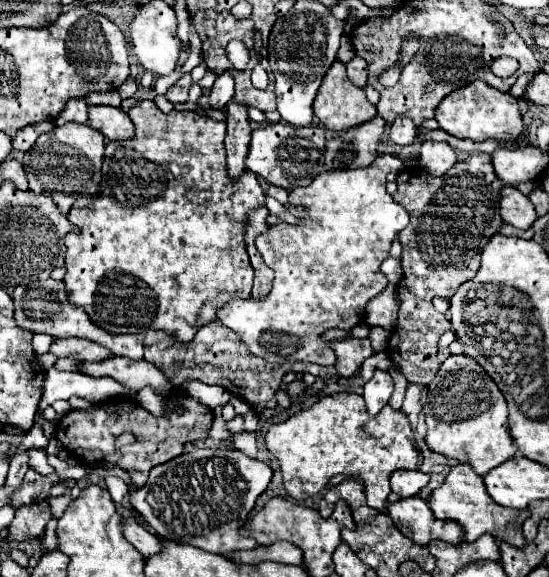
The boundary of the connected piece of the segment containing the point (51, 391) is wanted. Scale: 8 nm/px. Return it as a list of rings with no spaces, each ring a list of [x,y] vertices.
[[[55,368],[47,370],[47,380],[43,382],[43,396],[39,408],[51,406],[55,400],[69,400],[71,396],[85,398],[89,402],[103,402],[113,396],[127,396],[137,400],[137,392],[127,390],[113,378],[95,378],[81,372],[59,372]]]

